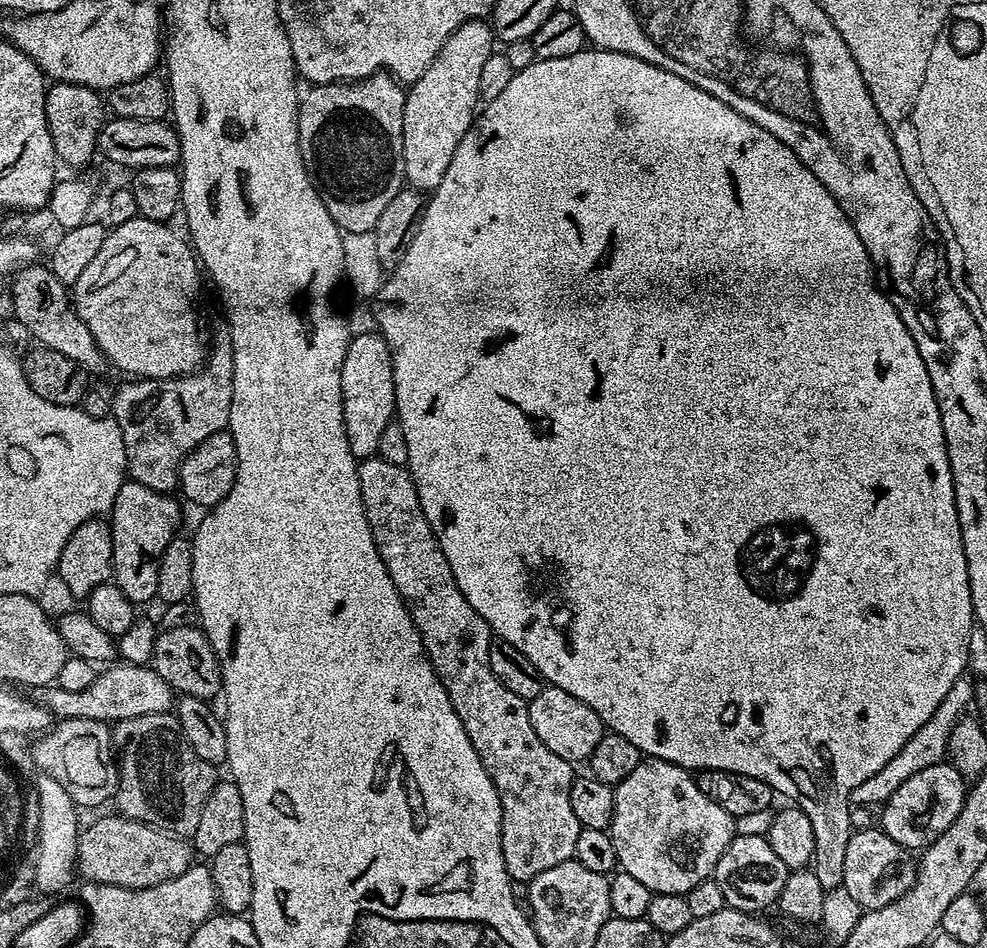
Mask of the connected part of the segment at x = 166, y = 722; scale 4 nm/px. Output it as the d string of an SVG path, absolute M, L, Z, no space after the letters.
M163 712L115 721L112 742L118 746L115 811L127 820L137 820L173 836L195 837L202 806L206 806L206 798L218 783L218 768L194 754L182 734L179 719Z

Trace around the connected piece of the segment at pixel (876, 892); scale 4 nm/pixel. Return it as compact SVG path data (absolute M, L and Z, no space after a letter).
M879 827L853 831L846 842L845 878L843 887L851 898L864 910L889 906L901 898L916 880L917 865L910 857L909 849L901 848L894 838L890 838Z

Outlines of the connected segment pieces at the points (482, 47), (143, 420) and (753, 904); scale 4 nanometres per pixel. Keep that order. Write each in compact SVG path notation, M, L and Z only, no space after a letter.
M477 18L468 20L458 30L454 30L454 34L450 34L450 38L438 50L438 54L434 58L434 62L430 62L430 66L417 78L413 84L407 89L404 97L404 178L411 187L420 189L421 192L428 194L436 189L442 182L442 178L446 174L446 166L450 166L450 158L454 158L454 150L458 150L458 146L462 142L462 138L468 133L468 129L474 123L474 117L477 115L479 96L479 83L481 81L482 66L485 65L486 60L494 52L494 33L483 19Z
M221 326L206 352L202 367L169 380L136 378L124 384L112 400L112 412L124 443L126 472L155 492L177 491L180 464L210 434L225 431L232 405L232 334Z
M740 834L722 854L714 879L718 882L718 886L722 886L722 898L727 907L749 914L760 914L763 913L763 908L768 908L771 904L773 907L779 901L782 886L786 882L789 871L790 869L782 862L782 858L774 854L774 850L763 835Z

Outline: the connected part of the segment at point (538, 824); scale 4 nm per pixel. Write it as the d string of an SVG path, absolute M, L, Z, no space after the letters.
M377 454L359 461L356 473L364 513L380 560L386 566L398 594L404 599L420 640L424 643L424 650L428 653L432 669L448 691L450 702L486 774L490 774L498 790L502 809L502 856L509 881L530 881L542 874L542 870L550 870L550 866L558 866L576 855L581 826L578 818L574 818L574 809L570 807L573 765L558 758L558 754L554 754L554 750L550 750L538 738L538 734L534 734L534 726L530 726L528 701L518 698L518 694L513 694L511 690L506 690L506 686L502 686L502 682L494 678L494 670L490 670L490 646L494 639L492 627L482 618L482 614L478 614L478 610L474 610L474 606L470 606L470 602L466 602L462 590L458 590L458 582L454 582L450 562L446 562L446 554L442 554L442 546L422 510L418 490L407 467L388 462Z

